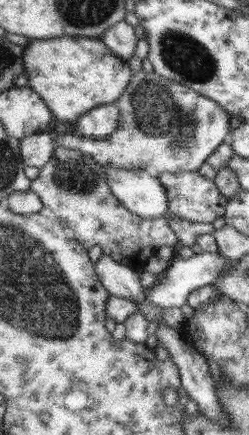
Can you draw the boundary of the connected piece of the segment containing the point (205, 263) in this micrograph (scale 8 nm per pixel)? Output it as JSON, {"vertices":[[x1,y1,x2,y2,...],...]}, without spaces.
{"vertices":[[202,252,200,254,192,254,187,259,173,256,170,265,166,268,163,273,157,277,157,281,151,286,151,288,145,289,144,301,150,301,149,305,156,307,157,309,168,309,168,308,179,308,185,309,185,300,188,294,202,286,212,286,216,283,216,278,232,266,232,260,228,260,218,253]]}

